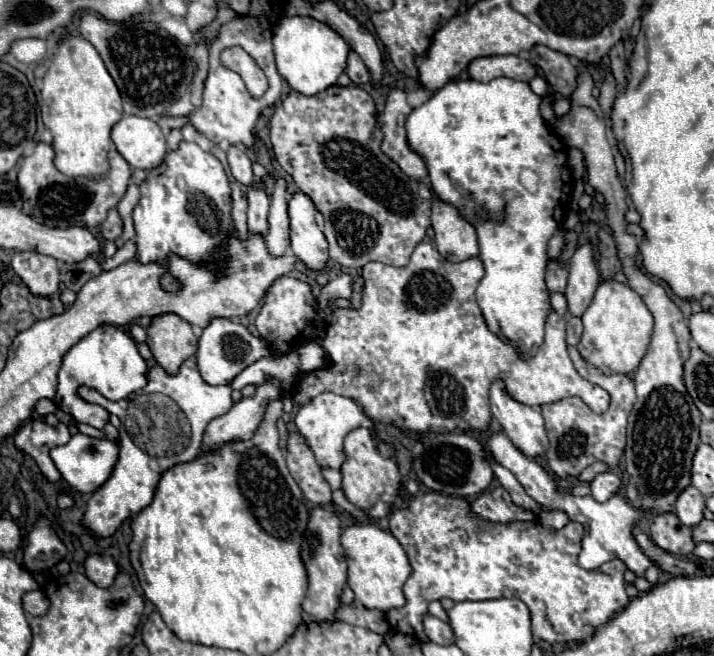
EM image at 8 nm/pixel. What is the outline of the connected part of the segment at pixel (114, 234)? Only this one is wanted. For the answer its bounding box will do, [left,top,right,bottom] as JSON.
[101,208,123,240]

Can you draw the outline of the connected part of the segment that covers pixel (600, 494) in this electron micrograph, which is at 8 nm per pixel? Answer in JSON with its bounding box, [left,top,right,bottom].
[591,472,621,502]

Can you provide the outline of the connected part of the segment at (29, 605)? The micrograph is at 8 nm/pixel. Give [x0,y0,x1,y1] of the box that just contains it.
[23,590,49,616]

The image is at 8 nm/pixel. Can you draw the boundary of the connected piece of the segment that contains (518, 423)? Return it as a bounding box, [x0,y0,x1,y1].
[489,380,549,458]

